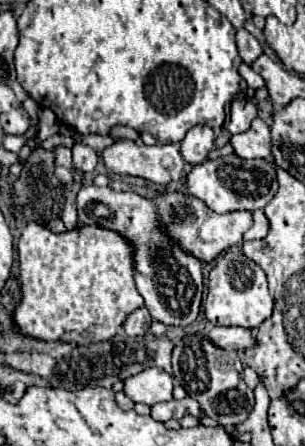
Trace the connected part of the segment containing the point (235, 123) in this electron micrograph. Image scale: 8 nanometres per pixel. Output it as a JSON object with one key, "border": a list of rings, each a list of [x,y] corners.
{"border":[[[234,100],[230,110],[230,134],[240,134],[250,128],[250,122],[256,118],[256,106],[246,100]]]}

